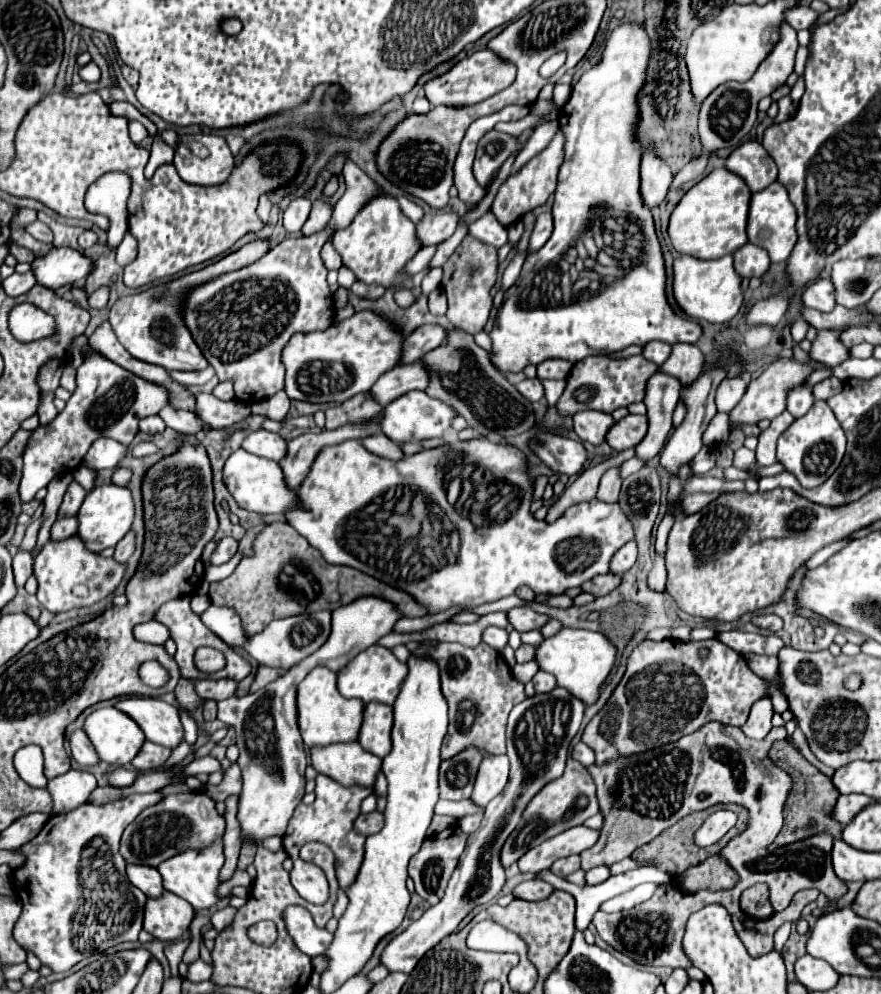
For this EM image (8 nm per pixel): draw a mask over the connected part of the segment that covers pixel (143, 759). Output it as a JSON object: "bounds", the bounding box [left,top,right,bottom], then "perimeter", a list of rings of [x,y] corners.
{"bounds":[132,741,170,771],"perimeter":[[[144,741],[144,745],[138,751],[138,755],[132,759],[132,767],[138,769],[138,771],[148,771],[148,769],[154,769],[154,767],[162,765],[168,757],[170,757],[168,747],[156,745],[152,741]]]}

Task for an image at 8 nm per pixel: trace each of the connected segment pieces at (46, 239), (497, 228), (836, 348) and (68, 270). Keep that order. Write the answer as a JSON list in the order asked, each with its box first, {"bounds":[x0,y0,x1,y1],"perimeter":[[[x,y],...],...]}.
[{"bounds":[26,221,52,243],"perimeter":[[[34,221],[34,223],[30,223],[30,225],[26,225],[26,231],[34,237],[34,239],[38,239],[38,241],[42,241],[42,243],[52,243],[52,231],[48,229],[48,225],[44,225],[42,221]]]},{"bounds":[470,213,508,247],"perimeter":[[[484,213],[482,217],[478,217],[474,223],[470,223],[470,231],[472,237],[494,245],[494,247],[502,247],[508,241],[508,233],[506,229],[498,223],[498,219],[494,217],[494,213]]]},{"bounds":[808,327,850,367],"perimeter":[[[842,327],[842,329],[822,329],[818,331],[814,343],[812,343],[812,349],[808,353],[810,361],[816,361],[816,363],[822,363],[826,367],[836,367],[840,365],[842,361],[846,361],[850,357],[850,351],[848,347],[844,347],[844,343],[840,341],[840,333],[848,329],[848,327]]]},{"bounds":[30,247,92,289],"perimeter":[[[52,247],[44,257],[36,257],[30,267],[40,285],[58,289],[86,279],[92,271],[92,259],[70,247]]]}]

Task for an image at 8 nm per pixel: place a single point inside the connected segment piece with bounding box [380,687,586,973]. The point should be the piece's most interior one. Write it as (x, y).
(538, 755)

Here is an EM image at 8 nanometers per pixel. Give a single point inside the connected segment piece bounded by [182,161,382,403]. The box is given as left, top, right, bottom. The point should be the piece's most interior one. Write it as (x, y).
(241, 321)

